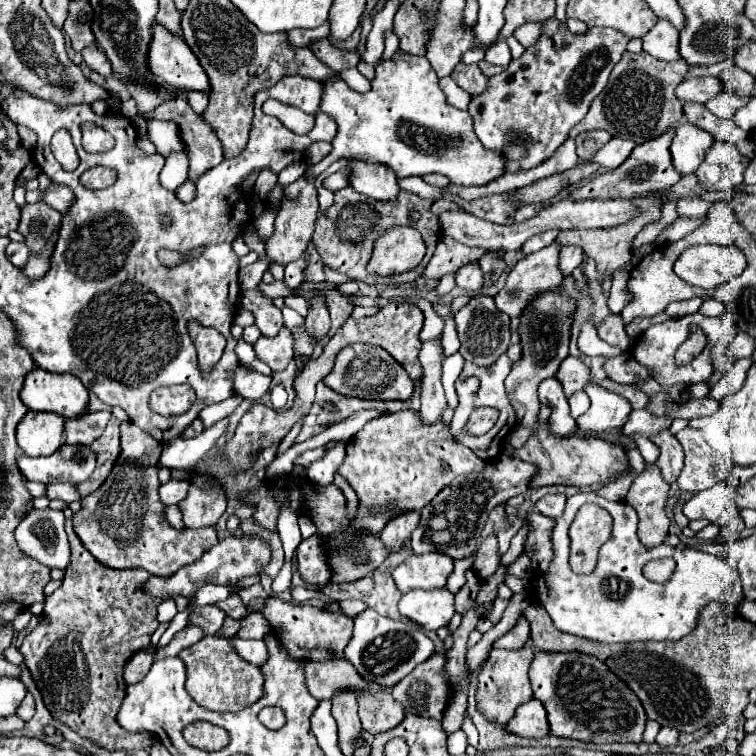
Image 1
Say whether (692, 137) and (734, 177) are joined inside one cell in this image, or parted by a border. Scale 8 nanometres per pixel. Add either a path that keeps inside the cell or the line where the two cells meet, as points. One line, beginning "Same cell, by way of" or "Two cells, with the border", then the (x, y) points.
Two cells, with the border (695, 174), (700, 164), (704, 163), (715, 141)

